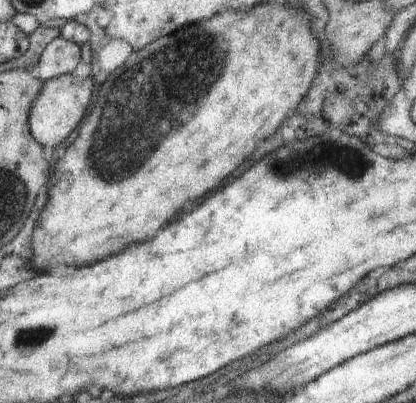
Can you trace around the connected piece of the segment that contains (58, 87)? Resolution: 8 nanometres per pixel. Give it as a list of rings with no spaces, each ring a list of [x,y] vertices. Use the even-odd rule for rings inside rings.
[[[73,73],[63,74],[43,82],[41,91],[34,99],[29,114],[31,135],[42,147],[55,148],[69,134],[80,126],[84,112],[90,104],[94,82],[89,77],[77,77]]]

